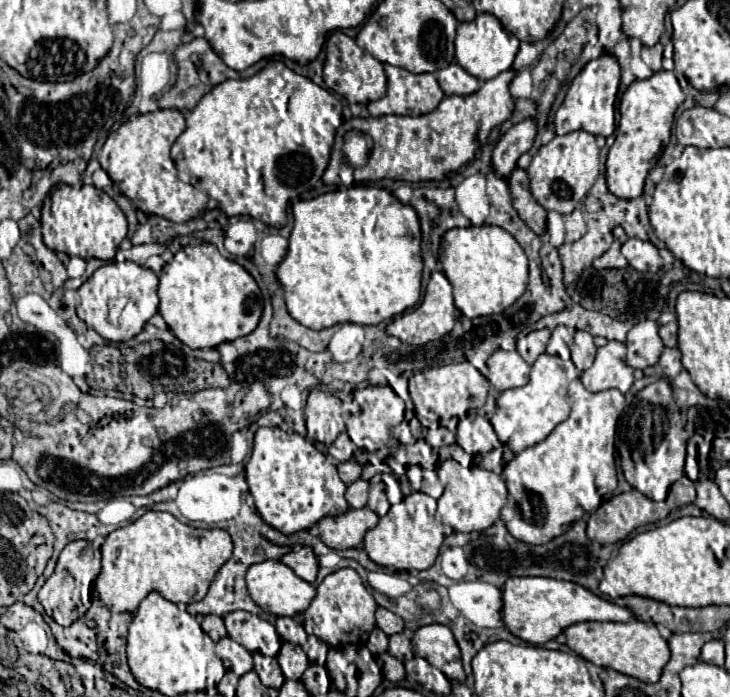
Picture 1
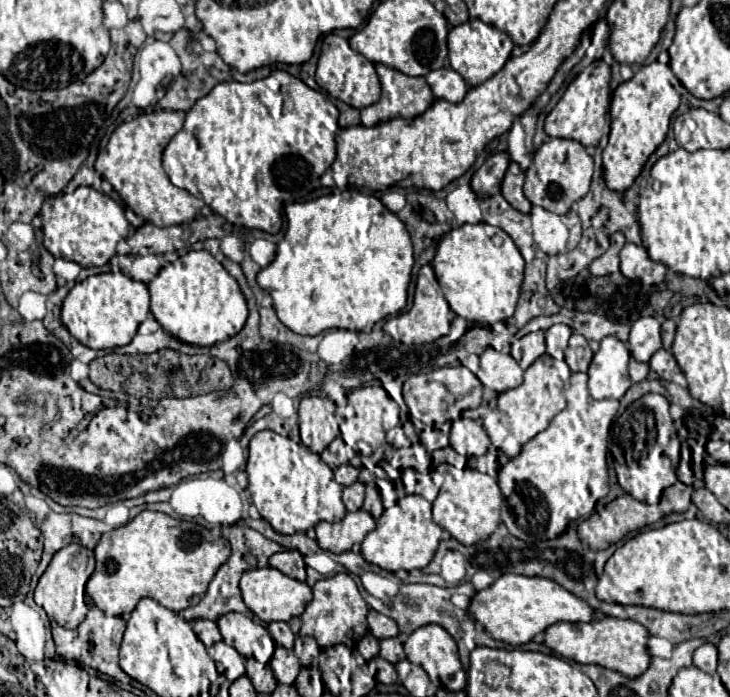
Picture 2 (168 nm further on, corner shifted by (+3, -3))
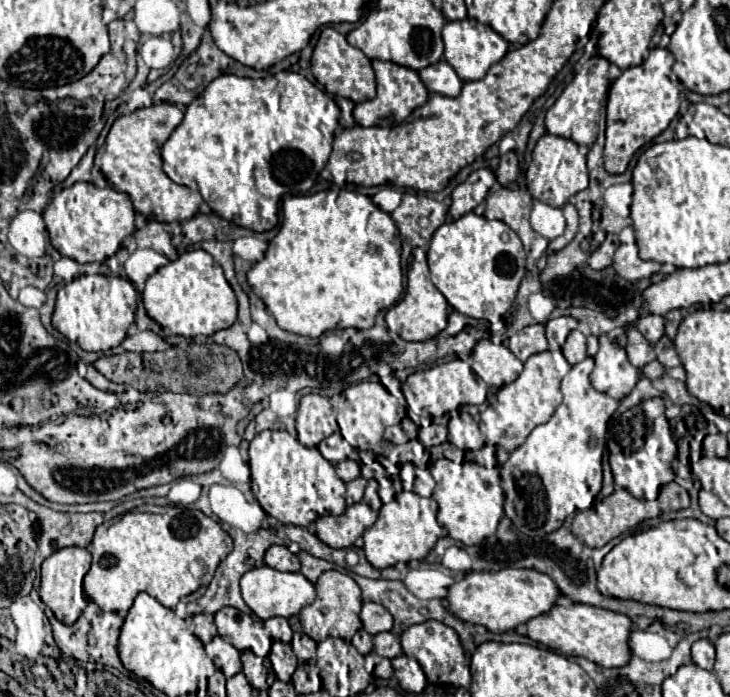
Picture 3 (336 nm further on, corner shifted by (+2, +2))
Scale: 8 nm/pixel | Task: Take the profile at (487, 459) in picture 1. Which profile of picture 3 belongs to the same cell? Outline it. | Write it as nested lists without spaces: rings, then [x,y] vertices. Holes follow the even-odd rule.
[[[486,445],[482,449],[475,451],[474,461],[486,468],[497,466],[496,448],[494,446]]]

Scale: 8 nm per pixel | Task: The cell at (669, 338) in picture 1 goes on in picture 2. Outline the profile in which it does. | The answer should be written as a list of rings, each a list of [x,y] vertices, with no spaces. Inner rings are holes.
[[[667,319],[661,325],[661,337],[663,337],[663,349],[671,351],[671,345],[673,345],[673,339],[675,339],[675,321]]]

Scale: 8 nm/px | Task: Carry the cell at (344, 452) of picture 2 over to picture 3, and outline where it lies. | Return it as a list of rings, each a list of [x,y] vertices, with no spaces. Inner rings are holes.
[[[339,432],[328,436],[326,440],[322,440],[322,444],[318,446],[318,450],[332,464],[338,464],[338,462],[346,460],[354,451],[353,447],[340,436]]]

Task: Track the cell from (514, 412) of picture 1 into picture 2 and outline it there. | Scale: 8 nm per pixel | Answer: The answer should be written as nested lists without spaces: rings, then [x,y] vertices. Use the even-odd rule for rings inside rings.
[[[549,355],[539,357],[527,371],[525,379],[519,387],[503,391],[497,399],[497,413],[487,413],[483,419],[483,427],[491,439],[491,443],[503,451],[507,457],[519,455],[521,447],[533,439],[537,433],[545,431],[551,419],[565,409],[565,397],[563,397],[563,385],[569,379],[571,369],[565,361],[555,361]]]

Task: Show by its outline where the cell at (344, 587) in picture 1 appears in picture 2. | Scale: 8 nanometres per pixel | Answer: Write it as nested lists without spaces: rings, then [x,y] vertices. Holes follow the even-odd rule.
[[[337,573],[333,577],[325,577],[325,579],[319,579],[315,585],[313,585],[313,599],[311,603],[307,605],[305,613],[301,615],[301,635],[309,635],[313,637],[323,649],[327,647],[333,647],[333,645],[347,645],[347,647],[357,647],[357,643],[361,641],[363,635],[367,635],[367,603],[363,601],[355,581],[347,575],[347,573]]]

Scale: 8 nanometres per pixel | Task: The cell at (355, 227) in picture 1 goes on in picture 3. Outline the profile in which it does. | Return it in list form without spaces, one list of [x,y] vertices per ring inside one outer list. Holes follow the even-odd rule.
[[[340,188],[340,190],[324,190],[324,192],[316,192],[310,196],[290,196],[282,202],[282,214],[284,214],[284,222],[280,232],[270,240],[270,246],[266,250],[266,256],[256,262],[250,272],[248,272],[248,284],[252,286],[252,290],[256,292],[258,298],[264,300],[268,312],[276,318],[280,328],[286,328],[288,332],[294,334],[302,334],[308,338],[318,338],[322,332],[326,330],[334,330],[334,328],[372,328],[374,326],[374,318],[380,310],[386,310],[390,306],[394,306],[400,296],[402,296],[402,266],[400,266],[400,254],[402,254],[402,240],[400,240],[400,232],[396,222],[392,220],[392,216],[384,210],[380,210],[370,196],[364,196],[356,190],[348,190],[348,188]]]

